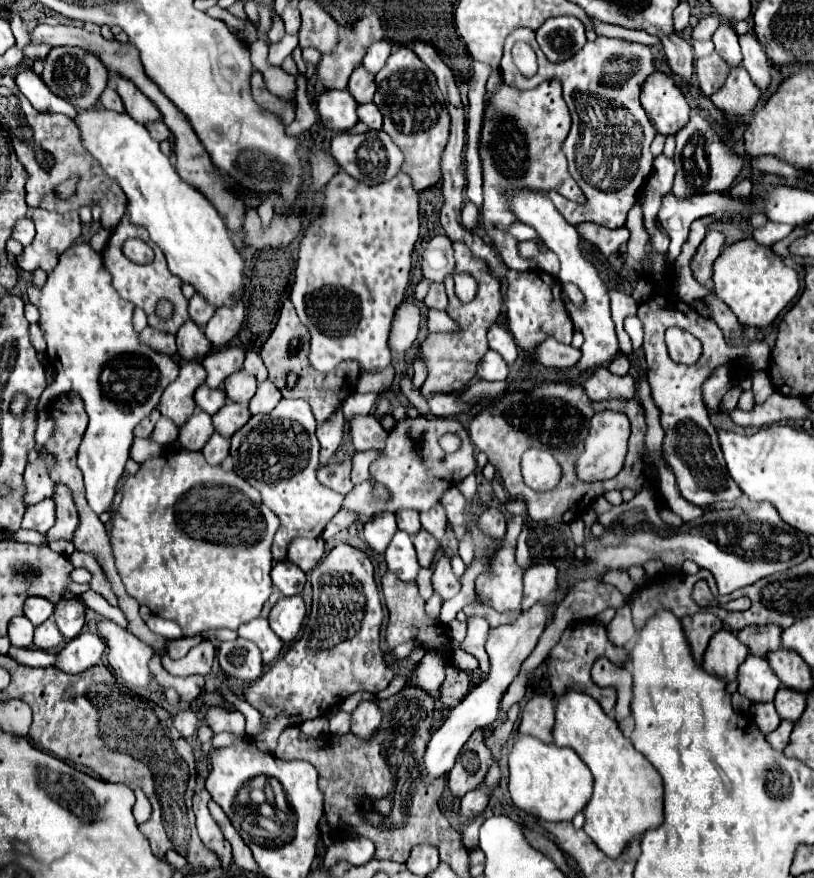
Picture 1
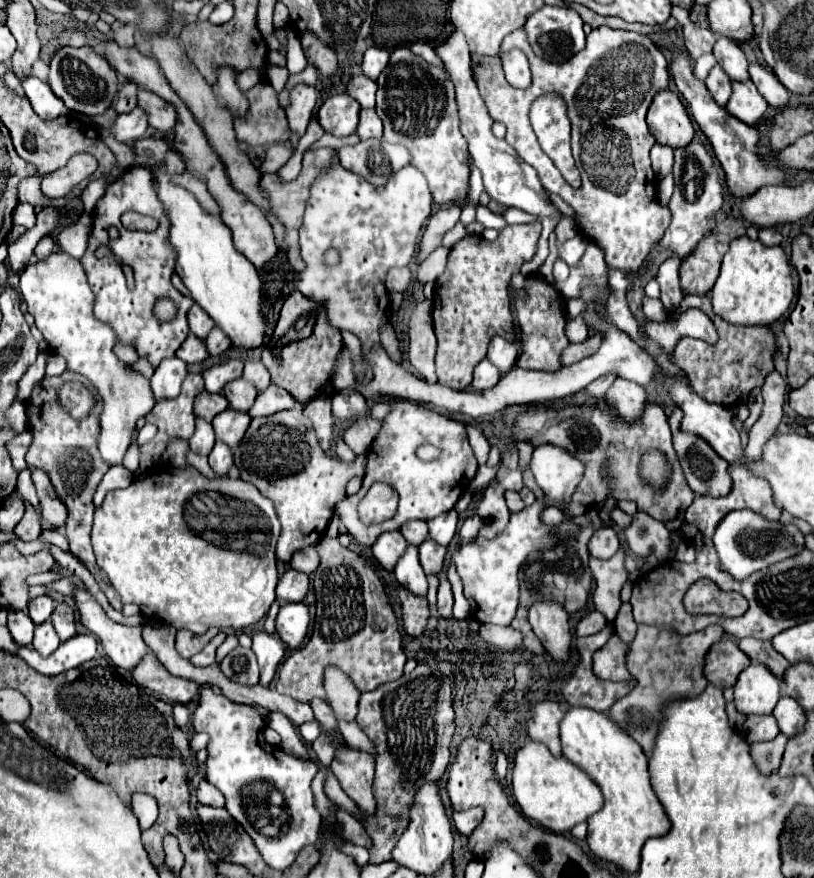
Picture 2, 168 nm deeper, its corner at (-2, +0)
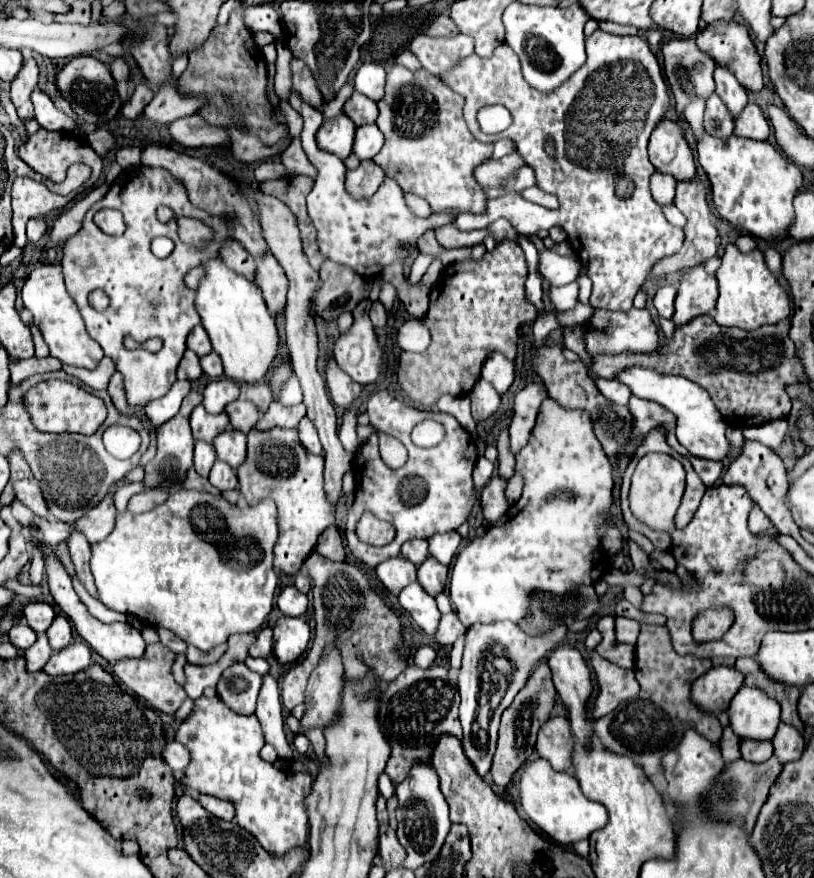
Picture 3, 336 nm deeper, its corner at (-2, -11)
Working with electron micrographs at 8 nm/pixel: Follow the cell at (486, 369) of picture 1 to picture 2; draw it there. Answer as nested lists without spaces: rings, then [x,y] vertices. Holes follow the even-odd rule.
[[[482,359],[474,369],[472,389],[490,389],[500,381],[500,371],[490,359]]]

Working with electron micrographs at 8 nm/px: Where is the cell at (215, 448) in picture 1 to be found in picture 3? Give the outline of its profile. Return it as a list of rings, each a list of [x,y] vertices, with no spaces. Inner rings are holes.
[[[216,460],[216,464],[214,464],[212,470],[210,470],[210,484],[212,484],[214,488],[218,488],[220,492],[224,492],[224,490],[234,490],[236,484],[238,484],[236,470],[230,468],[226,462]]]

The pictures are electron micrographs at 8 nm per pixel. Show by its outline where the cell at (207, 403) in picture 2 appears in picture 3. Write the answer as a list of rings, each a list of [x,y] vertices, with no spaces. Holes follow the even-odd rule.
[[[196,406],[194,412],[190,414],[190,426],[192,426],[194,440],[204,440],[204,442],[212,444],[218,434],[228,430],[230,422],[228,422],[226,412],[222,412],[222,414],[208,414],[202,406]]]

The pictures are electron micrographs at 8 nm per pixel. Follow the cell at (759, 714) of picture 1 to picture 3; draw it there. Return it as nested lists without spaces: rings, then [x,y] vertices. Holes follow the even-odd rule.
[[[742,740],[740,742],[740,754],[748,762],[766,762],[772,756],[772,742],[754,742],[754,740]]]

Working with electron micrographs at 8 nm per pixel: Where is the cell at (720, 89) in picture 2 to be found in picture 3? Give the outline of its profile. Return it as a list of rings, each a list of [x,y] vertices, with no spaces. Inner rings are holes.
[[[716,94],[710,96],[710,100],[706,102],[704,126],[710,136],[722,138],[722,140],[728,140],[734,134],[734,120],[726,110],[726,106],[722,106],[722,100]]]

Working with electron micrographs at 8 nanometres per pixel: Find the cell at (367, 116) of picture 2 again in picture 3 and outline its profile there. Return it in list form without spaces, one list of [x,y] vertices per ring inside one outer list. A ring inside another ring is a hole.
[[[364,124],[364,126],[360,126],[356,130],[352,152],[360,160],[370,160],[370,158],[374,158],[378,154],[382,144],[384,144],[384,136],[378,130],[378,126],[376,124]]]

